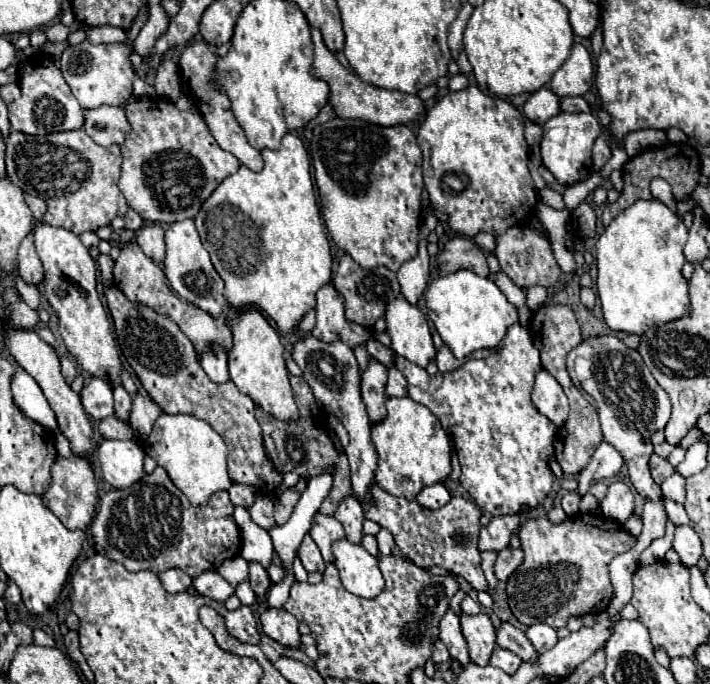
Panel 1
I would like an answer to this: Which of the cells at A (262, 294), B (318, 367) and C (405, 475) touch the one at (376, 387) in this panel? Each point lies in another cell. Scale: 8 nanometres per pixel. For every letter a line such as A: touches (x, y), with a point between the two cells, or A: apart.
A: apart
B: touches (362, 399)
C: touches (386, 413)

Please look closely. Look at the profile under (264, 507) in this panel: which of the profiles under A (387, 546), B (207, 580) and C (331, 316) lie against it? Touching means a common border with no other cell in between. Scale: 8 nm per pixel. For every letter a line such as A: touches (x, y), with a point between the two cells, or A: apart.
A: apart
B: apart
C: apart

